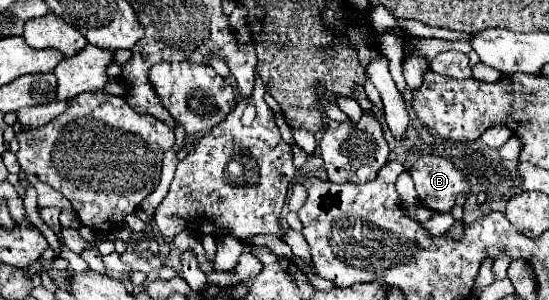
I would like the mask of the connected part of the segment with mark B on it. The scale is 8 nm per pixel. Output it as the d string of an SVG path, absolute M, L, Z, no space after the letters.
M418 158L410 168L410 176L416 184L420 204L434 212L450 212L460 194L470 194L464 172L450 158Z

